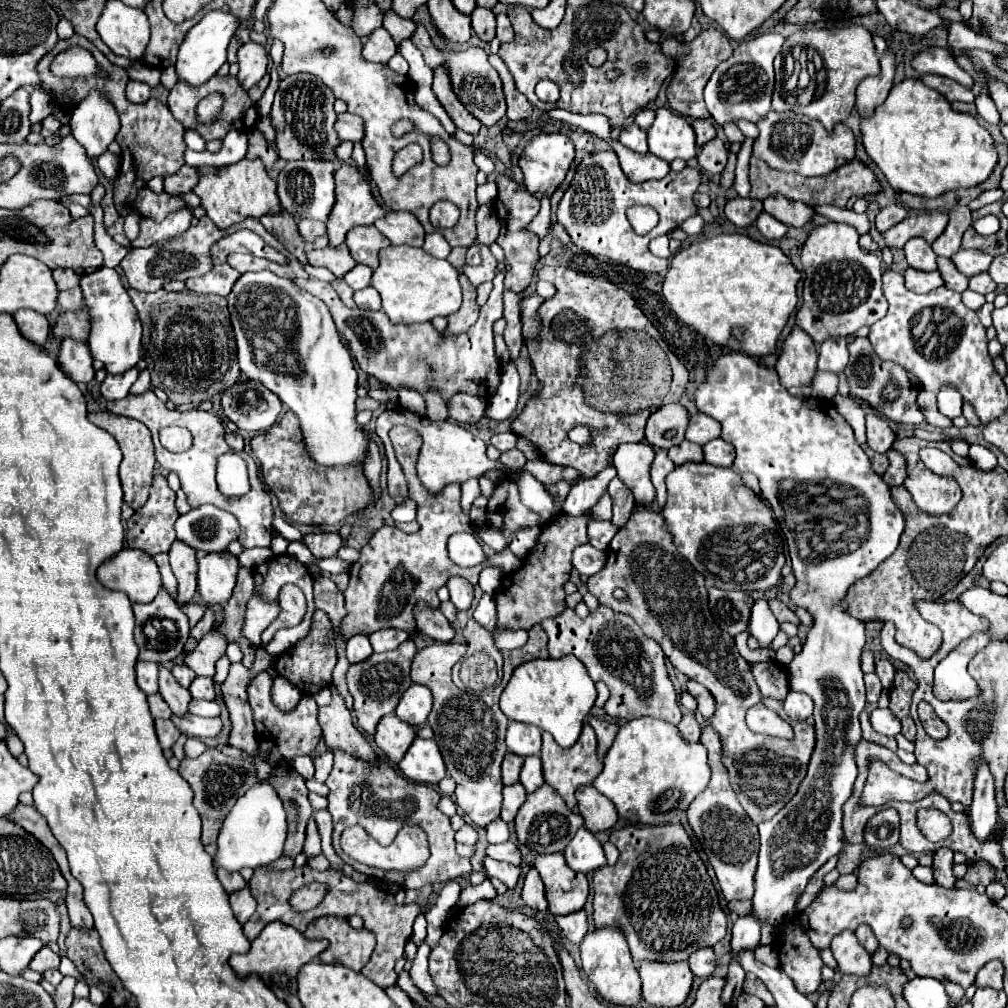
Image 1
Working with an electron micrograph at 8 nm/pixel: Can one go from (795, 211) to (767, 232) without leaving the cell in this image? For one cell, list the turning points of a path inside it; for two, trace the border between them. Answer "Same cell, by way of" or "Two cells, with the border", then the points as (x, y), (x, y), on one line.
Two cells, with the border (763, 211), (772, 214), (774, 218), (777, 218), (791, 229)

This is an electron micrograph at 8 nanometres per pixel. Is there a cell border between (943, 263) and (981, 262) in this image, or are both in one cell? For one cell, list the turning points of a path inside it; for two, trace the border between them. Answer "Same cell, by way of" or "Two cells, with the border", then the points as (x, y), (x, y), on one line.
Two cells, with the border (952, 259), (952, 262), (954, 262), (956, 268), (958, 268), (958, 270), (962, 272), (962, 274), (965, 274), (969, 279)

